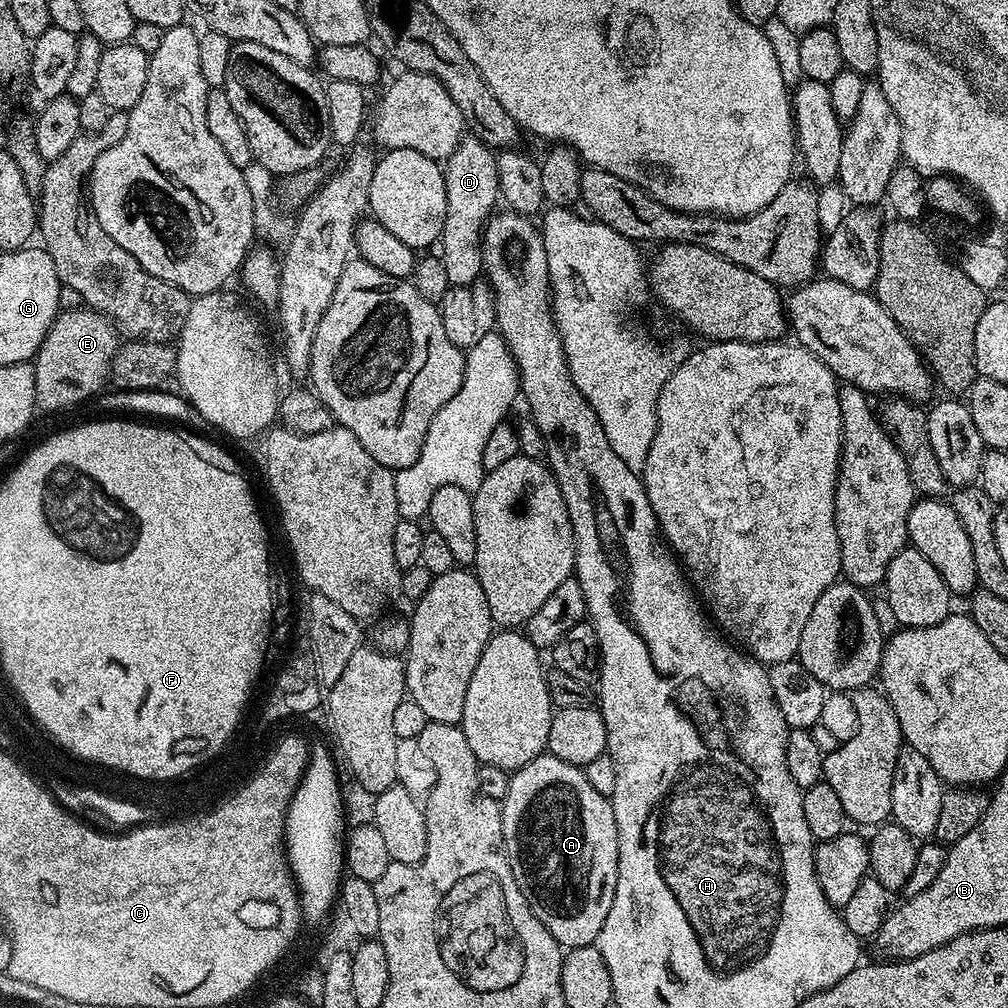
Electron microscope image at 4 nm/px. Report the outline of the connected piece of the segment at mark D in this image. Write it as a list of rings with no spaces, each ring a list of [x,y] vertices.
[[[465,135],[443,165],[446,182],[446,222],[438,241],[438,257],[446,266],[452,286],[466,288],[477,283],[484,272],[484,228],[500,200],[497,153],[474,135]]]

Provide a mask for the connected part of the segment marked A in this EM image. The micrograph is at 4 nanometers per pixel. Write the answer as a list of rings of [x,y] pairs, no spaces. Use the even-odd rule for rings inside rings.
[[[551,754],[535,756],[530,762],[526,762],[526,766],[515,769],[511,773],[511,777],[510,790],[506,790],[506,798],[500,806],[504,853],[508,856],[510,870],[518,882],[530,910],[534,910],[534,914],[542,922],[542,926],[546,926],[546,930],[550,930],[550,934],[560,944],[561,949],[581,948],[587,944],[595,945],[602,930],[602,922],[606,922],[606,914],[610,914],[610,902],[614,902],[614,890],[618,882],[618,822],[614,822],[611,799],[598,794],[598,790],[594,790],[594,786],[590,786],[590,782],[586,782],[586,774],[581,765],[562,762],[562,758]]]

